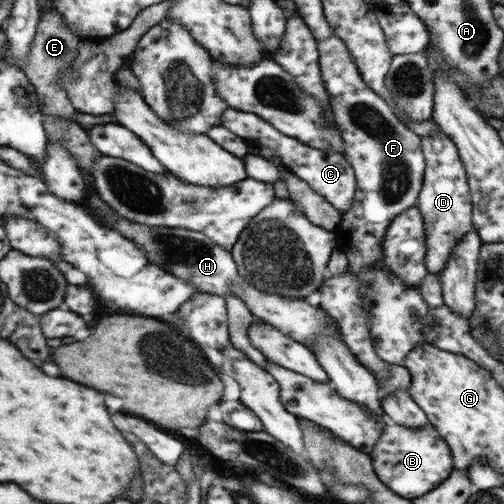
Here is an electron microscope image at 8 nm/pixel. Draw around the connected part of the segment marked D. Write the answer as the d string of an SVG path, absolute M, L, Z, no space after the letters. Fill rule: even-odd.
M441 131L435 132L421 138L421 149L425 154L426 168L414 206L425 221L426 270L439 277L451 250L472 230L473 205L468 176L454 141Z

